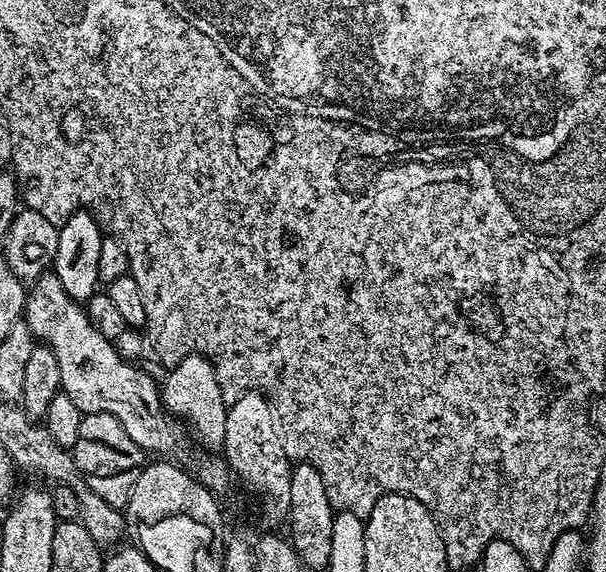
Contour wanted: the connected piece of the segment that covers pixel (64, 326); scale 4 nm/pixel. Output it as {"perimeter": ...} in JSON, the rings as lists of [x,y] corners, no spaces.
{"perimeter":[[[46,271],[38,278],[27,294],[26,307],[24,309],[24,321],[35,340],[50,347],[57,358],[57,367],[61,367],[61,389],[77,403],[77,407],[84,413],[108,413],[125,427],[129,439],[137,443],[148,454],[171,455],[167,453],[179,453],[187,445],[188,430],[177,417],[172,417],[163,408],[163,398],[160,386],[143,369],[138,369],[138,364],[122,358],[109,338],[101,335],[93,327],[91,320],[87,318],[86,308],[80,302],[71,300],[65,295],[65,287],[61,287],[61,281],[57,279],[53,271]]]}

